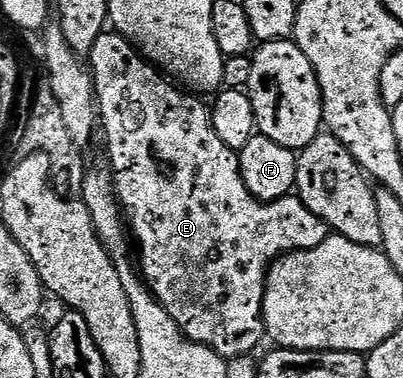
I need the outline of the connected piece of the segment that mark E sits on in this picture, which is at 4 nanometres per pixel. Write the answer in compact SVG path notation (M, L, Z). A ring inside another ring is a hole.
M116 30L102 32L99 38L95 38L95 46L91 46L91 50L87 53L87 64L93 73L93 82L97 89L99 124L103 132L105 128L105 144L109 147L110 166L108 165L108 167L111 169L111 179L115 185L118 197L120 197L124 207L127 209L127 216L131 221L132 235L133 232L137 235L135 248L136 251L137 248L141 251L141 264L139 260L139 268L149 285L150 292L165 307L167 314L171 314L171 318L175 318L179 330L187 339L207 346L219 353L220 356L226 358L253 354L253 351L260 346L261 340L264 341L266 339L265 319L263 318L263 294L265 293L265 279L269 273L269 267L273 265L274 260L285 256L289 252L302 252L308 248L319 246L323 241L330 239L331 230L325 225L323 218L316 216L301 201L301 197L296 194L290 194L278 200L268 202L256 200L243 182L240 155L232 152L220 140L219 134L215 134L210 105L206 101L204 104L201 101L204 99L200 95L178 86L172 79L167 78L161 69L155 67L154 64L150 64L133 47L133 43L126 36L120 36Z

